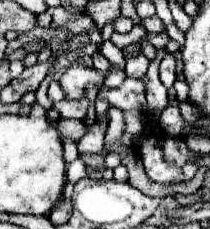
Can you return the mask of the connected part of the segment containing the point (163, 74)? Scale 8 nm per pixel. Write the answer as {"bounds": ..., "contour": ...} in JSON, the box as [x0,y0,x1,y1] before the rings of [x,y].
{"bounds":[159,53,176,89],"contour":[[[167,53],[159,68],[159,77],[167,89],[173,87],[176,81],[176,62],[173,54]]]}

